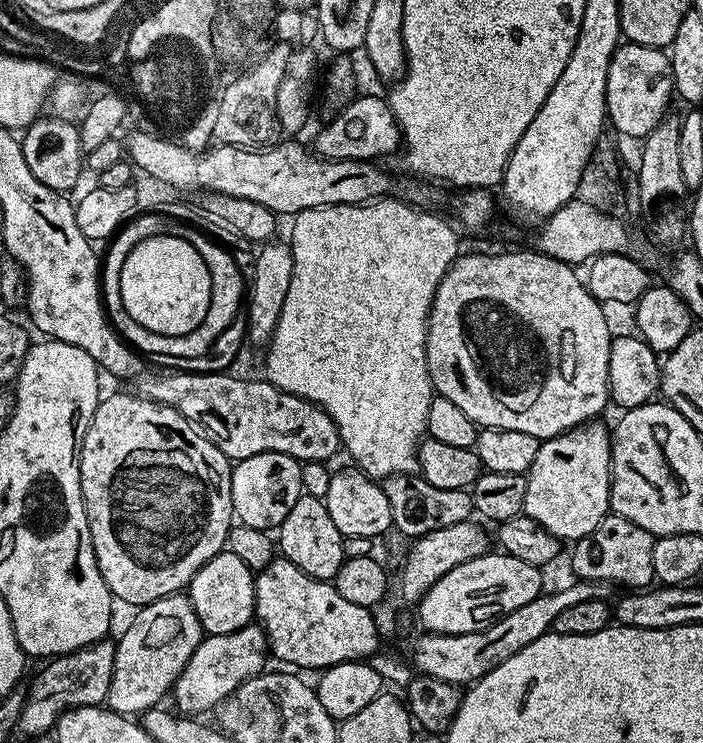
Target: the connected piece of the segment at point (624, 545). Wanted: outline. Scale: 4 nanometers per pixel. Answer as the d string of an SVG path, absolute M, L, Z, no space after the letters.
M609 514L590 530L580 540L571 545L572 548L572 568L575 574L582 580L593 580L623 587L628 590L644 590L656 580L654 574L654 542L656 537L652 533L642 530L634 522L626 518Z

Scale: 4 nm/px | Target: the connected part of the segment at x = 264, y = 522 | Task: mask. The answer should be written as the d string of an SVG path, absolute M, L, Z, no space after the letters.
M263 452L235 461L232 469L232 511L235 519L246 526L279 529L294 502L298 502L304 492L300 466L301 461L281 452Z

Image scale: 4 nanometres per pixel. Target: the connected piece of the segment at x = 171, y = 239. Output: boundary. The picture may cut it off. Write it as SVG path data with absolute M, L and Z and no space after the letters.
M177 234L138 242L122 264L120 288L126 313L155 334L188 334L202 322L210 307L211 278L206 262L190 241Z

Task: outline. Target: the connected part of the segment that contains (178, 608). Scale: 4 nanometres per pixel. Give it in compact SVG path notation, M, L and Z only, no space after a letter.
M187 595L163 596L143 605L128 624L128 629L115 641L114 674L110 678L107 707L121 714L143 714L161 703L164 695L173 691L190 654L206 633L194 614L194 606Z

